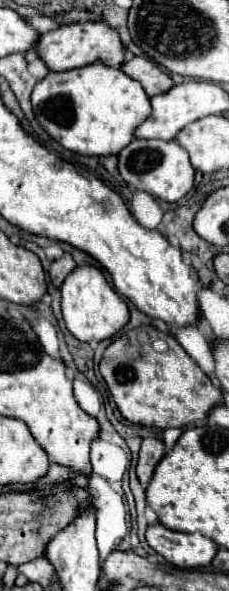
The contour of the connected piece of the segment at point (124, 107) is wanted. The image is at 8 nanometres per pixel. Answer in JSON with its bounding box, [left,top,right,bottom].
[32,63,150,155]

